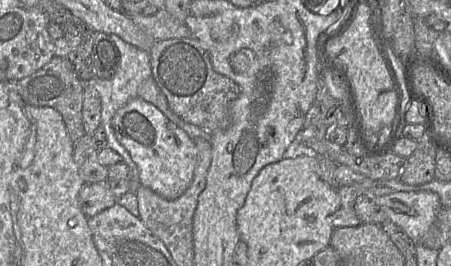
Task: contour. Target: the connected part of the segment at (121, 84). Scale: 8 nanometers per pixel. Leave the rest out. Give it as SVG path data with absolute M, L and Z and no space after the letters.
M115 34L109 35L111 41L116 45L119 51L119 65L118 68L110 79L93 78L84 84L93 86L101 98L101 125L104 129L107 138L107 147L117 152L123 162L129 167L130 172L130 191L124 194L117 200L117 203L124 206L131 214L139 217L138 201L136 196L137 189L141 186L139 180L139 171L137 165L132 160L129 152L118 142L113 127L112 118L116 111L126 105L129 101L135 98L141 98L154 106L156 106L172 123L185 131L193 140L205 139L210 142L210 133L201 129L200 127L185 122L182 118L176 115L168 106L168 102L164 94L160 91L155 83L150 65L150 54L143 51L121 39Z

